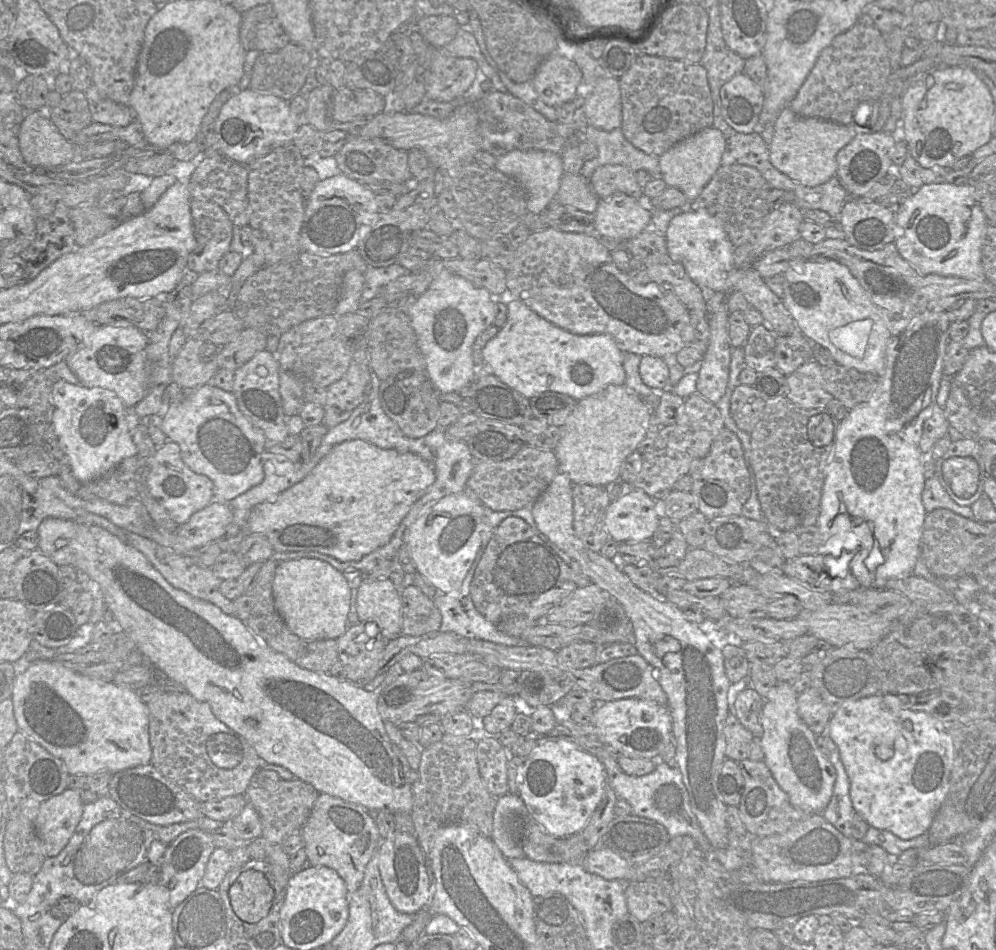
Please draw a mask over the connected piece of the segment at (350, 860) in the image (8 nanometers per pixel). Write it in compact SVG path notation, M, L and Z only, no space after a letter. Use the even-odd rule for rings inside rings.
M323 793L318 795L300 833L310 865L335 870L344 880L349 895L360 886L365 867L382 841L367 809Z

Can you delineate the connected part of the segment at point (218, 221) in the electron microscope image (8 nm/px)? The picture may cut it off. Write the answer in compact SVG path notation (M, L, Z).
M191 201L195 249L188 257L187 272L218 271L219 261L230 251L234 225L225 211L210 201Z

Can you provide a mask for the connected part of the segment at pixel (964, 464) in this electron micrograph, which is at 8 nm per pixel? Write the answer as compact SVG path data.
M951 457L943 463L945 482L962 499L971 498L978 489L980 469L972 457Z

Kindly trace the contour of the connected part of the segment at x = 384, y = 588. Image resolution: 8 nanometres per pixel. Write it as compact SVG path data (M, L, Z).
M389 578L364 579L357 591L356 610L359 621L375 623L377 634L382 634L387 641L402 635L401 591Z

